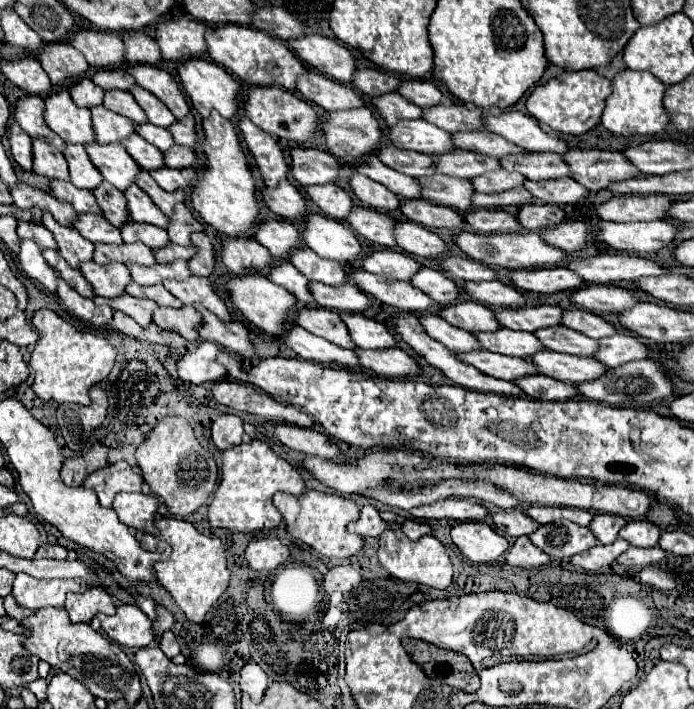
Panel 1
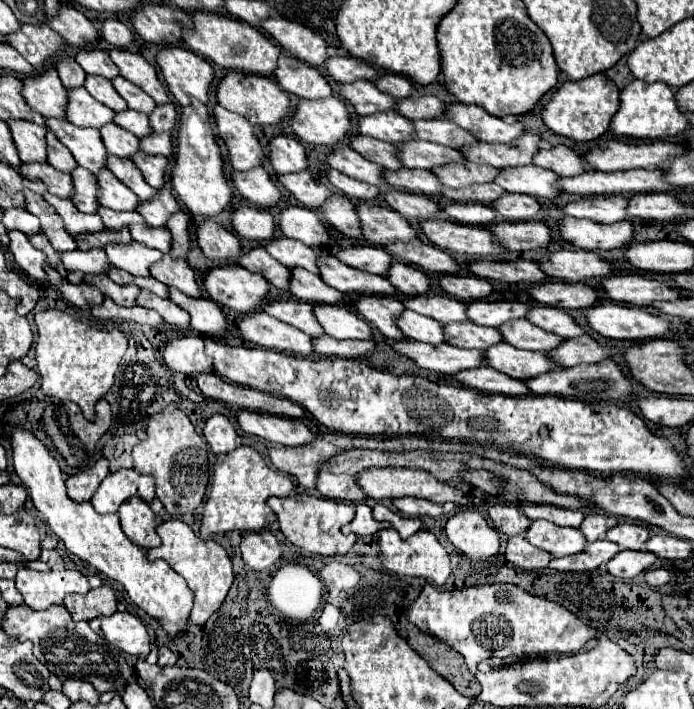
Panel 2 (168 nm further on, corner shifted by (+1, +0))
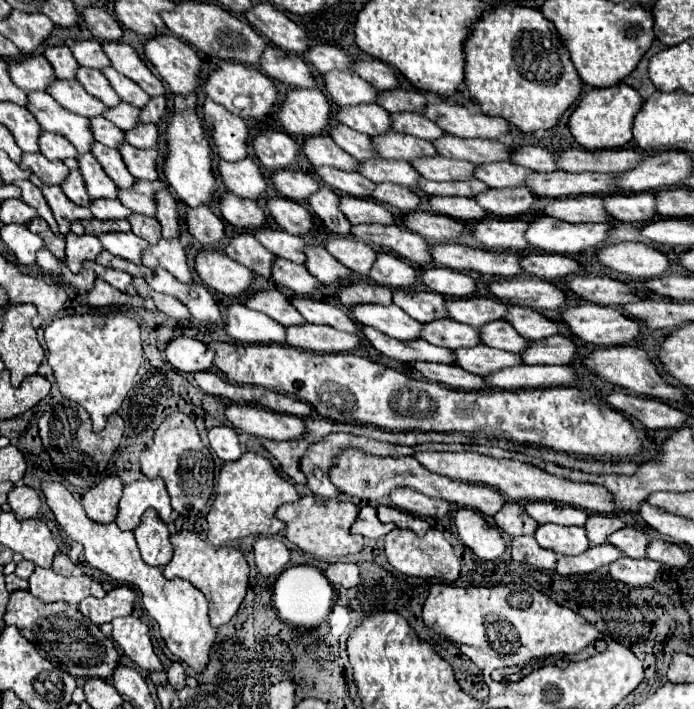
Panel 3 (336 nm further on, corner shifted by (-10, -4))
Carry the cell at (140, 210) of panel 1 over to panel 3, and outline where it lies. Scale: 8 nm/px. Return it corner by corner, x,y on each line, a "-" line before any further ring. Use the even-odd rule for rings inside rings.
92,154
78,156
80,160
80,172
86,182
86,190
92,198
116,198
116,184
112,184
112,178
100,168
100,162

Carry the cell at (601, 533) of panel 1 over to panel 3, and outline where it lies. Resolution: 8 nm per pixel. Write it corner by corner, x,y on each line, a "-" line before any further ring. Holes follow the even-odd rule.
592,514
588,518
588,522
584,524
590,544
604,544
612,532
616,532
616,530
620,530
624,526
626,524
624,524
622,518
618,518
618,516
604,516
604,514

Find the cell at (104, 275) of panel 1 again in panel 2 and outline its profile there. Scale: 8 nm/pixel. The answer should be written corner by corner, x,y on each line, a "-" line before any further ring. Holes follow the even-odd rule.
91,248
87,252
83,250
65,252
61,254
61,260
67,270
67,280
71,284
83,282
83,274
105,274
105,268
109,266
103,248

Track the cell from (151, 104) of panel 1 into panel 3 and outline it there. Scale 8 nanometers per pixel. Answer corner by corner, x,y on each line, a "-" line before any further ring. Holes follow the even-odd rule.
104,68
102,72
104,72
104,76
110,80
112,88
116,90
116,94
118,94
124,102
128,102
128,104
132,104
132,106
138,106
138,108
144,108
144,104
148,104
150,96
148,96
136,82
128,80
126,76
120,76
114,68

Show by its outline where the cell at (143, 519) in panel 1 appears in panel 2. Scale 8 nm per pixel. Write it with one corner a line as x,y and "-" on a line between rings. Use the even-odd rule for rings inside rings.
133,496
125,504
121,504
119,518
121,518
121,528
125,536
139,548
149,550
149,548
161,546
161,540
155,532
157,528
155,514
149,508
149,504
145,504
141,498

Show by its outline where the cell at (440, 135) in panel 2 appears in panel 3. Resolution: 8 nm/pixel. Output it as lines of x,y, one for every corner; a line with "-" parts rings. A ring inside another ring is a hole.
402,112
402,114
392,114
392,126
396,132
402,134
410,134
428,142
438,140
440,136
448,136
448,132
444,132
438,124
434,124
432,120
428,120
422,114
412,114
412,112

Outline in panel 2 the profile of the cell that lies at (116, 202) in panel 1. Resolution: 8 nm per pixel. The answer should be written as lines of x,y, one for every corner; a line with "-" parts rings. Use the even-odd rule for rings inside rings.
77,166
71,172
71,180
73,180
73,198
71,202
75,204
75,208
79,208
81,212
87,214
95,214
99,204
97,204
97,180
93,180
93,172

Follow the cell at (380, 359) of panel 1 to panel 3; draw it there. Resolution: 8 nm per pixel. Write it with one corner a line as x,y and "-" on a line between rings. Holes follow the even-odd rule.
304,324
298,328
288,328
288,344
302,350
326,352
326,354
342,354
354,352
360,346
360,338
356,334
340,332
330,326

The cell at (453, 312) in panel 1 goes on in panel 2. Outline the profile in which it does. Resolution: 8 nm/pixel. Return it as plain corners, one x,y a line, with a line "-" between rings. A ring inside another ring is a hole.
413,296
413,298
401,298
401,304
417,314
429,316
437,320
439,324
449,322
465,322
465,302
459,302
455,298
445,296

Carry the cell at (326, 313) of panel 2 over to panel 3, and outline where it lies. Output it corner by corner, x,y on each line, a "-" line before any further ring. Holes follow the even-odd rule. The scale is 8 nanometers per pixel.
290,298
296,310
312,324
326,324
342,332
360,332
360,326
338,306
312,298

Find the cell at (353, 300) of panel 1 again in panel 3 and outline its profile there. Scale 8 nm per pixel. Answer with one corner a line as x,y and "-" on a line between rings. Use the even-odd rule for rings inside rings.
284,258
274,260
272,278
276,280
276,284
292,290
298,296
312,296
316,290
322,288
320,280
316,280
316,276
306,272
304,266
284,260

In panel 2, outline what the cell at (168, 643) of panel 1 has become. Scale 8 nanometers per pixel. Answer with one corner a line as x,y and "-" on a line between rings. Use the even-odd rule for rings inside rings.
159,648
159,666
161,668
165,668
165,666
175,666
175,662
177,662
177,654
175,652
171,652
169,648

